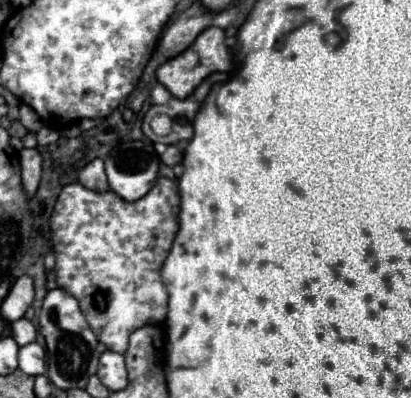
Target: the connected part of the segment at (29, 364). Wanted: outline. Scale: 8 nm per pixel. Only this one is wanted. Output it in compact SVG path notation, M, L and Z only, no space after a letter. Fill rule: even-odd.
M32 342L24 348L20 348L18 352L18 360L20 360L20 370L24 374L30 374L30 376L38 376L38 374L44 374L46 372L46 362L44 362L44 348L38 344L38 342Z

